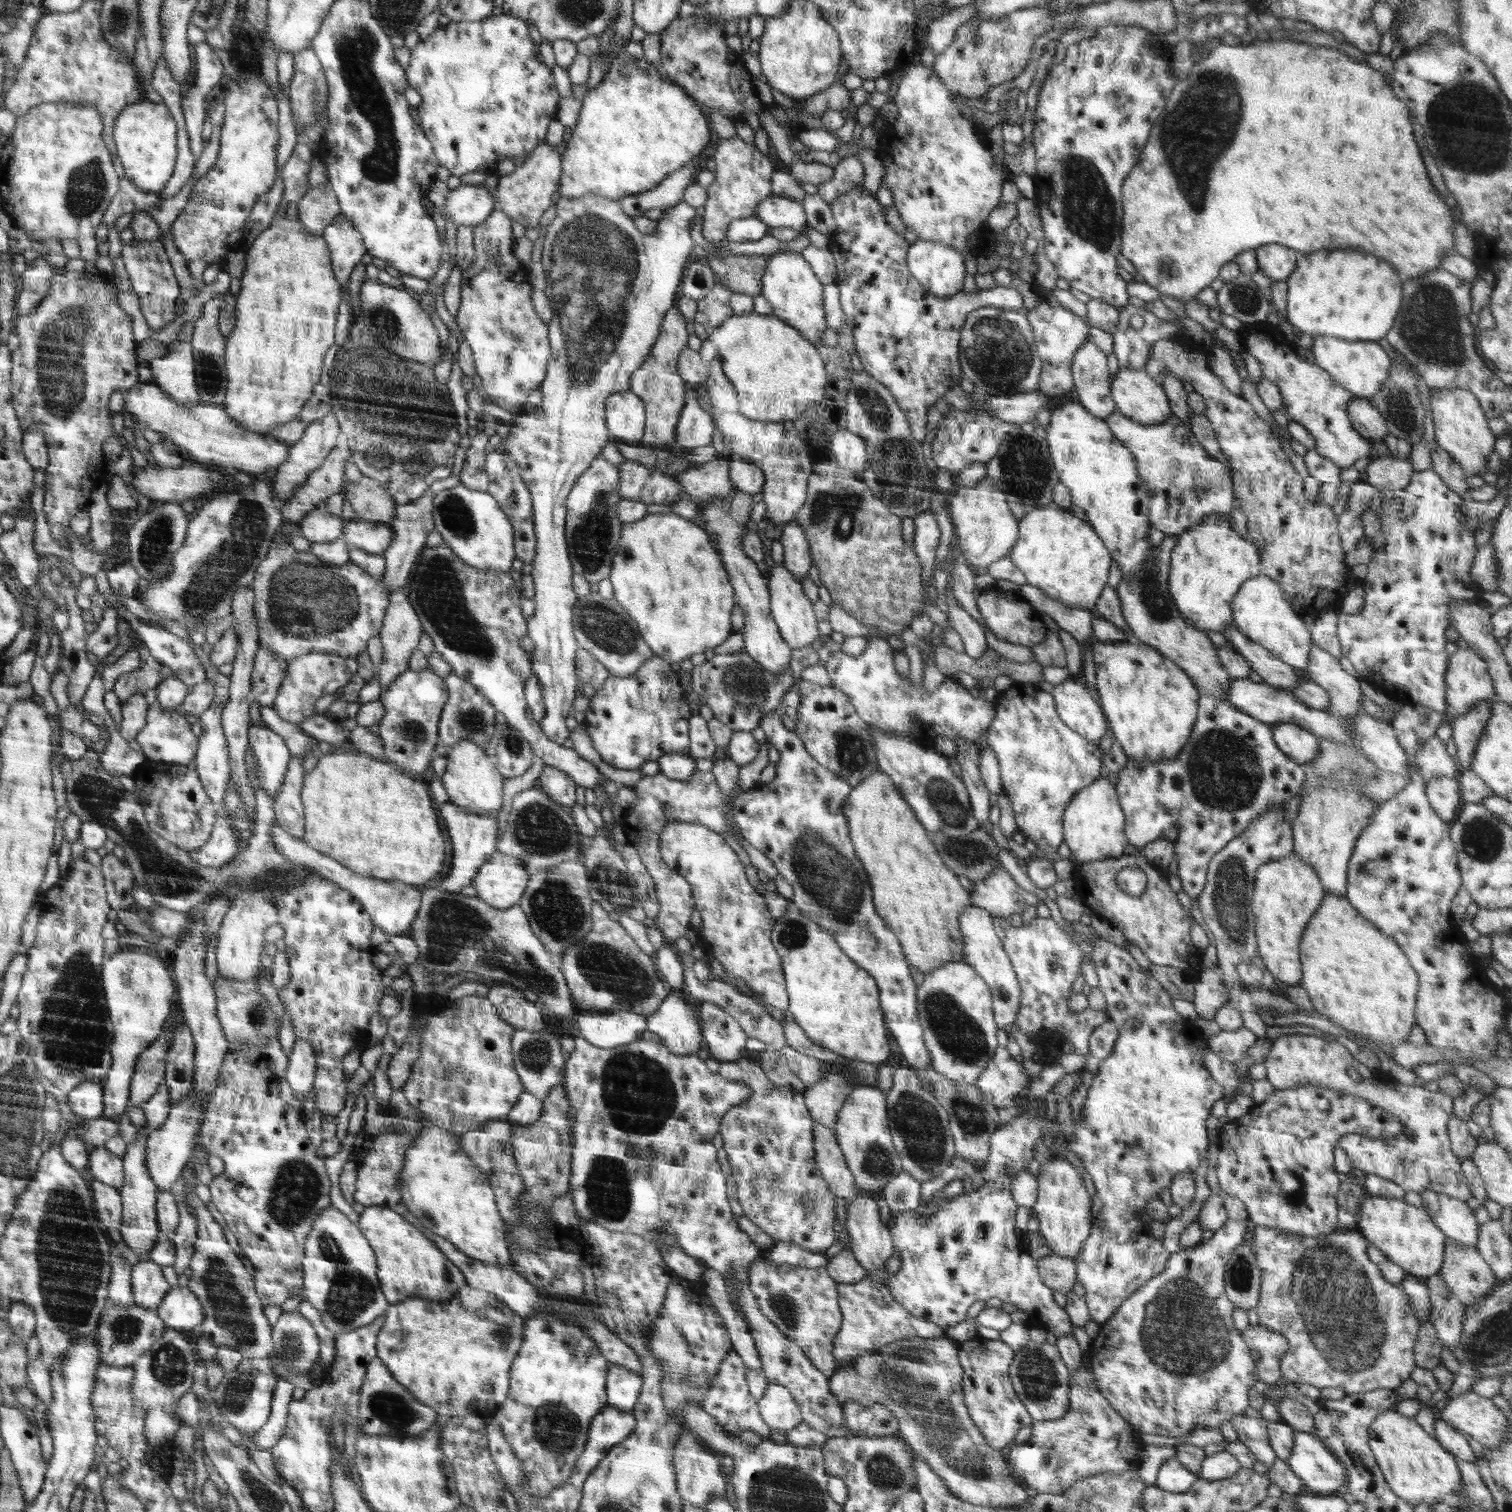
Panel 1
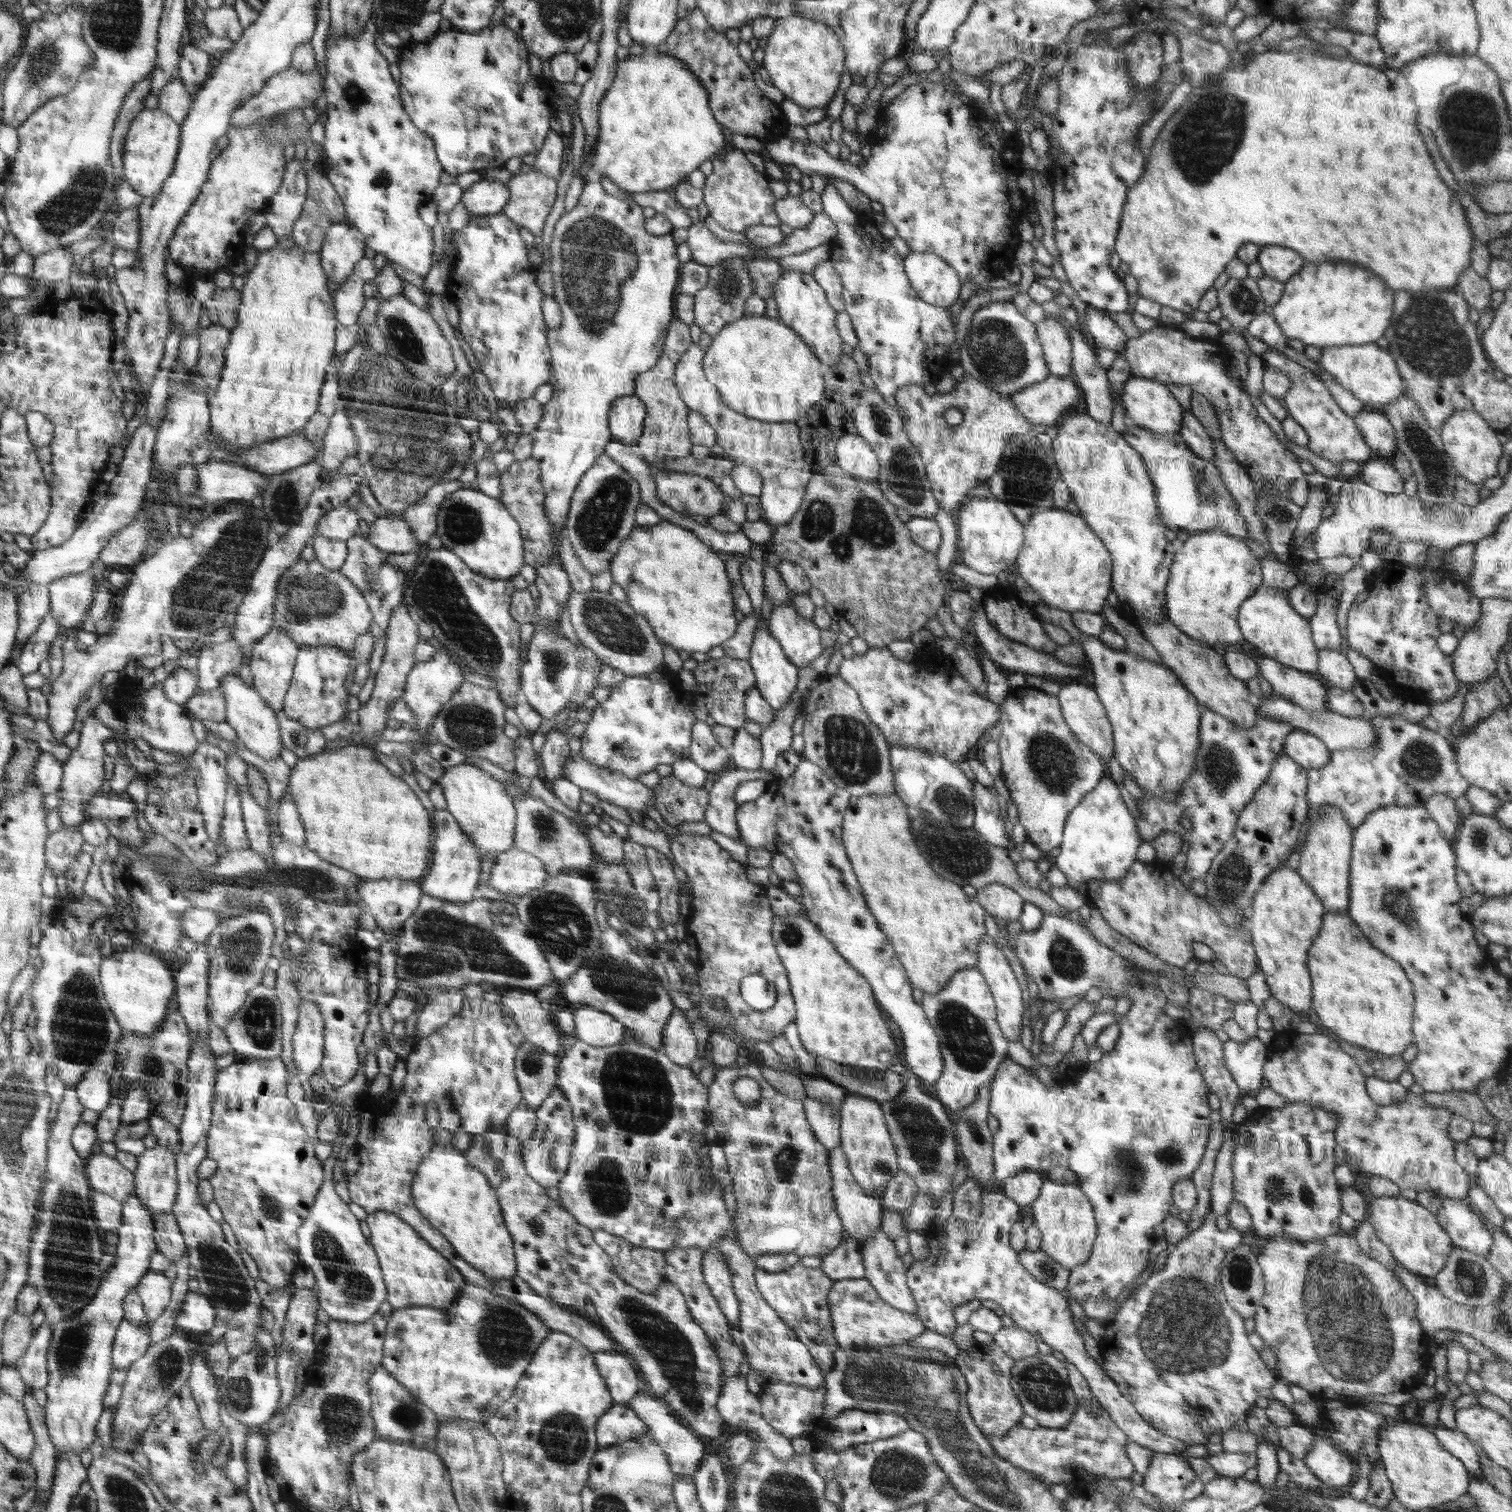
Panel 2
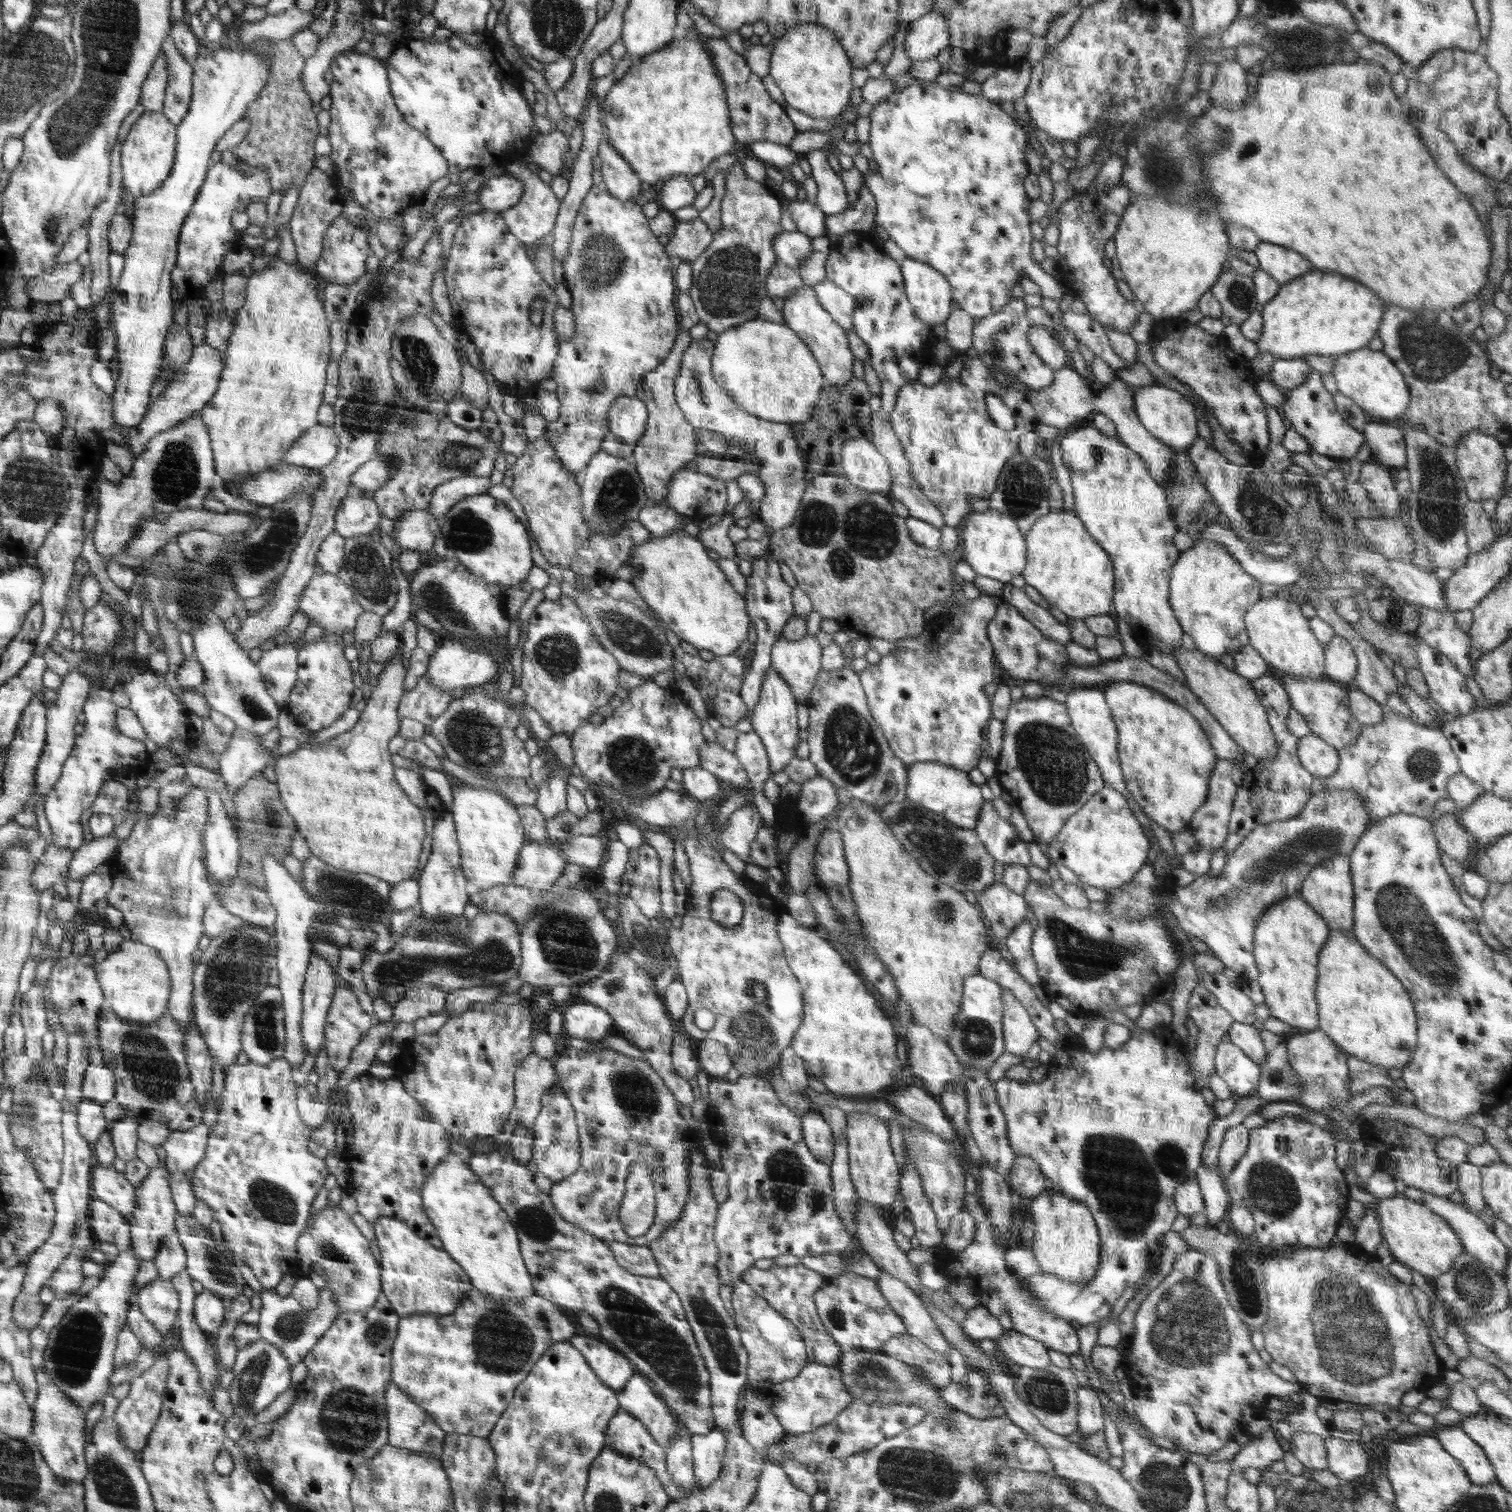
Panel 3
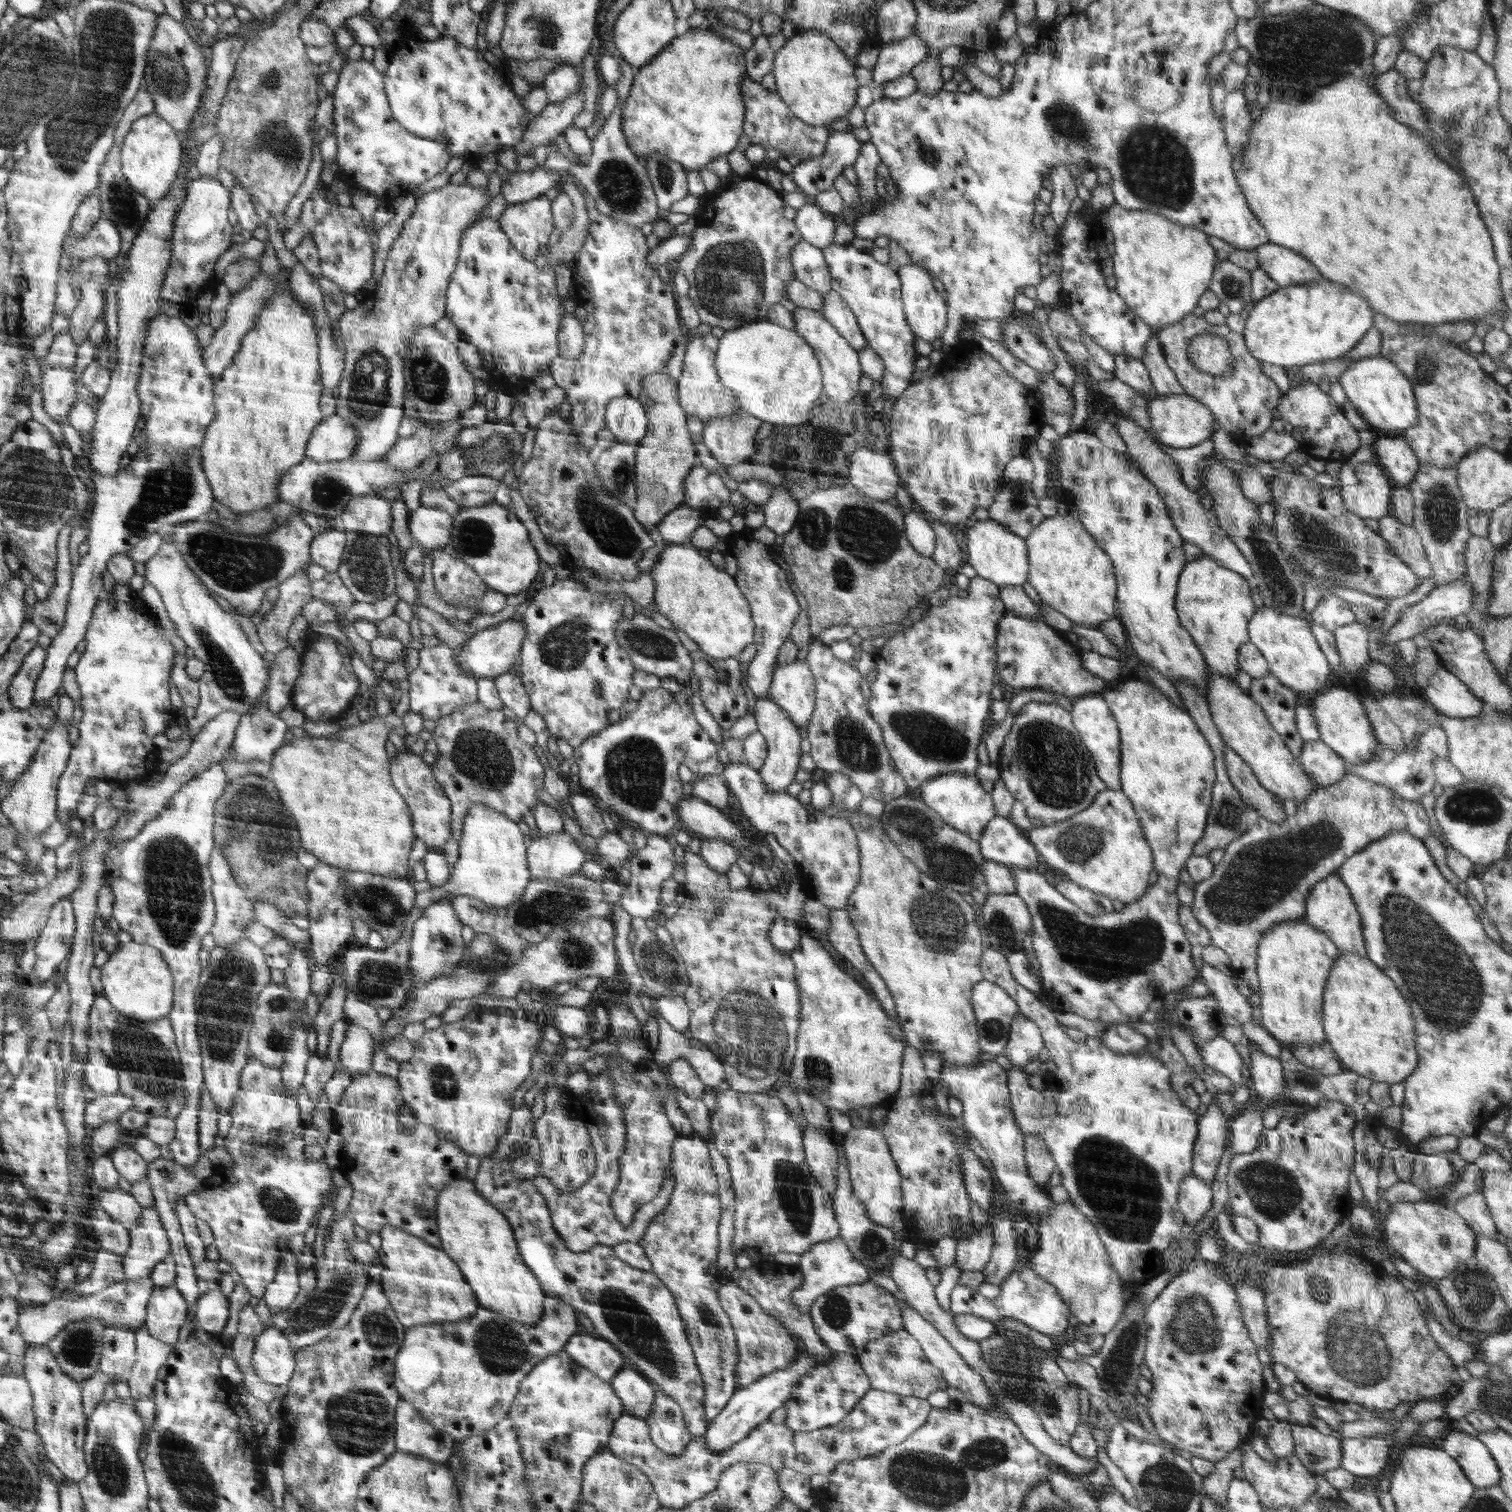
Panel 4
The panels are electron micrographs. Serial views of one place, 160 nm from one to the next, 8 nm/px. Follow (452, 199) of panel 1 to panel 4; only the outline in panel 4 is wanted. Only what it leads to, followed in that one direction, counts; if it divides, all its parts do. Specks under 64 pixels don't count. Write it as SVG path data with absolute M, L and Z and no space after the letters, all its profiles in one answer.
M537 166L532 172L515 172L502 183L501 195L509 205L523 203L542 196L557 186L560 188L563 173L553 173Z

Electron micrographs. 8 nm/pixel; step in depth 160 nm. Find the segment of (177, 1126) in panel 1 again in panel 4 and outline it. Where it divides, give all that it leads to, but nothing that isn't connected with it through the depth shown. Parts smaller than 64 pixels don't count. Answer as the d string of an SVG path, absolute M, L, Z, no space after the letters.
M155 1204L144 1208L139 1225L130 1230L131 1246L124 1256L123 1273L128 1280L149 1278L159 1262L168 1258L171 1241Z

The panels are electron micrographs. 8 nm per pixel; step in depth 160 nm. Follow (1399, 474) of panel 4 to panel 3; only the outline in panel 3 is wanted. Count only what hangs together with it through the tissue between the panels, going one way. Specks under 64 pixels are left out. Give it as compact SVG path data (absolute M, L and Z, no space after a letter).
M1366 423L1365 442L1370 446L1372 460L1391 470L1405 468L1407 463L1405 432L1396 423Z

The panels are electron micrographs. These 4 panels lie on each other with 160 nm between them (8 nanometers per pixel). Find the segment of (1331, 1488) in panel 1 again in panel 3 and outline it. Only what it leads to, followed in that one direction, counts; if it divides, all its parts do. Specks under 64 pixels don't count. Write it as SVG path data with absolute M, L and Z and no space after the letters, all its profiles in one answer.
M1336 1437L1325 1439L1326 1464L1329 1472L1332 1472L1342 1482L1363 1477L1368 1470L1368 1454L1365 1445L1359 1441L1346 1441Z

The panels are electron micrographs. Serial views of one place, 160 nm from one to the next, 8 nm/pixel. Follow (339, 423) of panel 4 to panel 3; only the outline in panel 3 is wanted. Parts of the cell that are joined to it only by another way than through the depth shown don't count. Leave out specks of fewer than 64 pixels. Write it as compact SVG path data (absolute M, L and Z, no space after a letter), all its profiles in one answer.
M315 426L287 450L283 463L309 469L321 469L331 464L339 452L336 430L329 426Z

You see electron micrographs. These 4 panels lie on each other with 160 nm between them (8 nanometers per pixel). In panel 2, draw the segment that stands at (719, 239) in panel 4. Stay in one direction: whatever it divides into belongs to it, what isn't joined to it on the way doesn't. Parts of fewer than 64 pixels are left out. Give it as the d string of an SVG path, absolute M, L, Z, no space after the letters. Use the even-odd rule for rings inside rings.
M738 149L712 159L713 171L707 176L703 186L703 201L709 216L726 230L744 232L747 226L762 224L779 226L782 222L775 211L773 192L769 187L769 177L757 171L746 159L746 152ZM750 257L726 259L717 265L707 266L708 282L693 296L695 302L695 324L708 336L716 336L732 322L745 316L745 304L755 294L751 274L749 273Z

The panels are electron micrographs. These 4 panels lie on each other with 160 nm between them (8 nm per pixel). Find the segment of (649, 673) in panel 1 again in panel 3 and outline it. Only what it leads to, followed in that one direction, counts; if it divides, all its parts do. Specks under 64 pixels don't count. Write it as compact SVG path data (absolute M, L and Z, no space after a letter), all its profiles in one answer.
M652 679L644 684L629 689L628 697L622 705L606 717L599 724L588 723L575 730L571 737L571 747L574 753L574 762L582 775L588 778L591 787L598 788L600 784L607 784L629 798L647 798L660 792L666 786L672 768L699 768L701 764L701 746L704 738L700 734L702 726L700 720L682 698L672 698L672 687L658 686Z

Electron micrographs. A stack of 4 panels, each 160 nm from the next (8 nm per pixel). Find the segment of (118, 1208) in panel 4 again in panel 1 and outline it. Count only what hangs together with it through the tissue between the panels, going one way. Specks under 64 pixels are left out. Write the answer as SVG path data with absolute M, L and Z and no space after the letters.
M105 1145L90 1148L87 1172L91 1180L114 1186L119 1191L124 1184L123 1158L112 1154Z

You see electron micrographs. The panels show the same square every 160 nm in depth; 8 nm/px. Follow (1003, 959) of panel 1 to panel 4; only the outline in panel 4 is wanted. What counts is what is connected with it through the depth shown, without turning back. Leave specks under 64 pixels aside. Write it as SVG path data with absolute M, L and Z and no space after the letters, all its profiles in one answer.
M1019 1013L1011 1022L1010 1035L1003 1054L1013 1066L1023 1069L1044 1048L1041 1032L1035 1022Z

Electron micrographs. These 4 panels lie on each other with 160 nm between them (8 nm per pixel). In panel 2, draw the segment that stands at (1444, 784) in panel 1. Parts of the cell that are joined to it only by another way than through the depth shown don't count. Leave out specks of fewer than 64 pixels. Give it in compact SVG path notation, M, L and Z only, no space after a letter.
M1433 794L1424 805L1430 818L1439 824L1443 837L1451 843L1454 842L1460 826L1455 799L1447 794Z

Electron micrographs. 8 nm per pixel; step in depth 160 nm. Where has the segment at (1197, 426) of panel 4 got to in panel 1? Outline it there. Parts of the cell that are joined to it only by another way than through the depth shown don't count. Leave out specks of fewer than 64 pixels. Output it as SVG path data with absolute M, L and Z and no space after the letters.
M1141 369L1119 370L1111 381L1111 397L1118 412L1140 424L1162 424L1172 416L1163 386Z

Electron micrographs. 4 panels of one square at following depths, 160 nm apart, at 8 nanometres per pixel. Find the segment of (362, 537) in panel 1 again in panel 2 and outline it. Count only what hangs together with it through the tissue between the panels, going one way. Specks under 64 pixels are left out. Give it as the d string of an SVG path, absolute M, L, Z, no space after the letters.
M400 515L382 516L369 525L369 536L366 540L386 554L405 554L416 551L416 548L425 549L418 544L410 526Z

